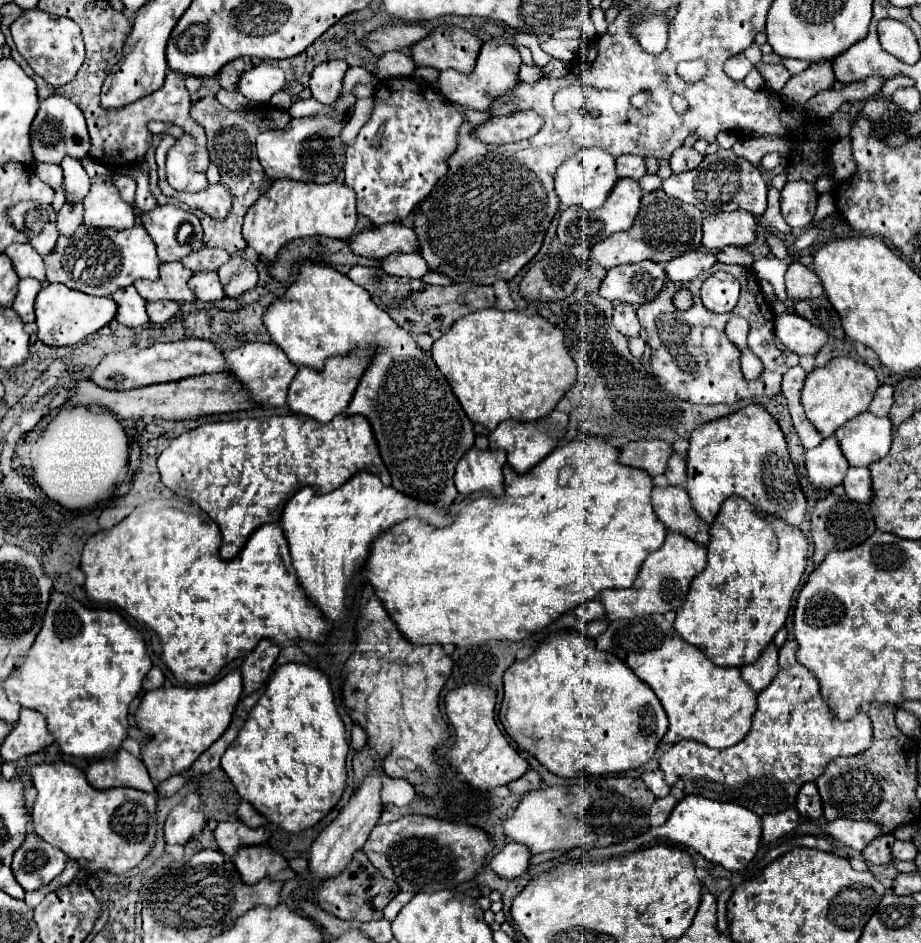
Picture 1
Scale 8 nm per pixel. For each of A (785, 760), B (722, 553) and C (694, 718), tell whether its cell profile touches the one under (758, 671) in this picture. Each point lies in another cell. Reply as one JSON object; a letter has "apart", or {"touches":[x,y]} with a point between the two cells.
{"A":{"touches":[775,675]},"B":{"touches":[757,657]},"C":{"touches":[746,682]}}

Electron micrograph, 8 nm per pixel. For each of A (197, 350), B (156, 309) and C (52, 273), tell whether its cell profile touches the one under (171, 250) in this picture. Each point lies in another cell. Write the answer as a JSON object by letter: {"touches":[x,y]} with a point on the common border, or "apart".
{"A":"apart","B":"apart","C":{"touches":[151,240]}}

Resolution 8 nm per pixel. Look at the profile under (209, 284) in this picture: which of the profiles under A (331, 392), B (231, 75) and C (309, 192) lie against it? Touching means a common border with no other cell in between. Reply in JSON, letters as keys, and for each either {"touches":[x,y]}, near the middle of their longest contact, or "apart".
{"A":"apart","B":"apart","C":"apart"}

